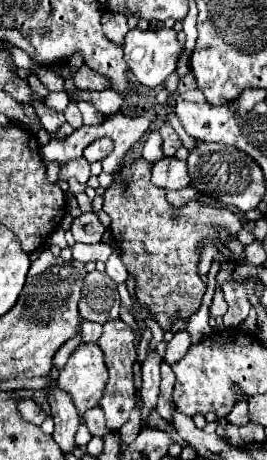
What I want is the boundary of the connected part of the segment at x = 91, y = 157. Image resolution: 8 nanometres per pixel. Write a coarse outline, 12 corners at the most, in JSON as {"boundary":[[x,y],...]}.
{"boundary":[[111,139],[93,141],[83,151],[89,163],[105,159],[113,151]]}

